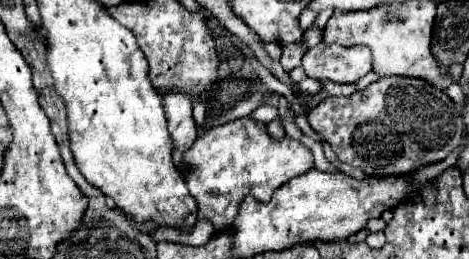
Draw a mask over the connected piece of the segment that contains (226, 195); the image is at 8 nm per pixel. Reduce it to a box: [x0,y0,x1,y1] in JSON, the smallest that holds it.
[184,116,314,230]

